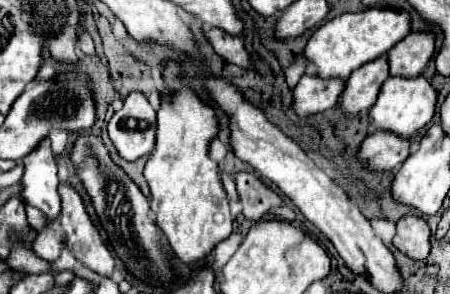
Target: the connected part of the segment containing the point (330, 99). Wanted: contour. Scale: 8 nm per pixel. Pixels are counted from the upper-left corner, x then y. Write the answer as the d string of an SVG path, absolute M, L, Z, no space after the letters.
M306 73L294 87L294 111L302 119L322 113L336 105L342 91L340 79L316 79L316 73Z

